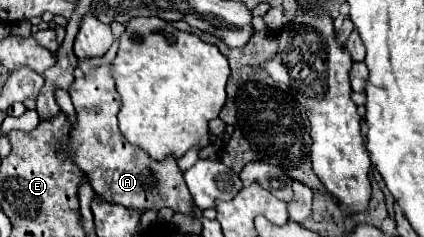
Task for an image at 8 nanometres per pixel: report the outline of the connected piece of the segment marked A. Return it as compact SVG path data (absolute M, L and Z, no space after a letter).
M102 66L96 68L92 72L88 72L84 78L74 80L72 88L70 88L70 98L72 104L76 108L78 114L78 122L74 132L70 134L70 144L66 148L66 156L74 158L74 162L88 174L90 184L94 188L94 192L104 198L110 204L122 204L126 208L134 208L134 210L162 210L162 208L170 208L174 212L180 212L184 216L196 216L194 212L194 202L192 196L184 184L182 178L182 170L178 168L178 160L174 156L166 156L164 160L154 160L150 158L144 150L140 150L138 146L132 146L118 130L118 120L116 114L120 110L120 96L116 92L112 74L110 74L110 66Z

